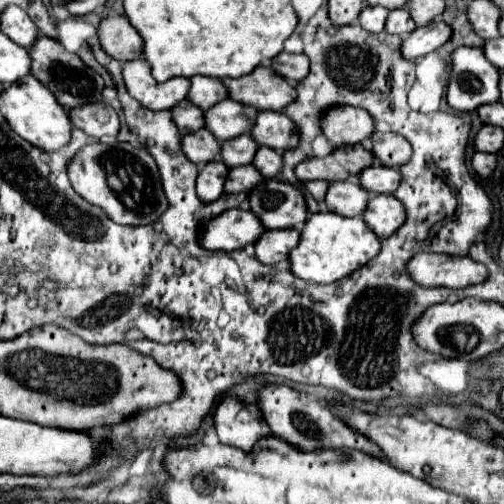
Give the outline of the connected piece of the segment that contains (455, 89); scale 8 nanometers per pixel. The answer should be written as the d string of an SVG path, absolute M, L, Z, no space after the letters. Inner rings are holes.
M460 47L452 55L452 79L448 83L446 99L452 109L456 111L474 111L480 105L486 103L496 103L500 101L500 69L494 67L482 49L472 49L472 47Z

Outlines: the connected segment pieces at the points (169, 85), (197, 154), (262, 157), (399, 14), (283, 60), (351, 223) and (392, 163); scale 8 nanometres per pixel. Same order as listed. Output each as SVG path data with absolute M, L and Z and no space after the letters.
M146 59L124 63L124 81L130 95L152 111L170 111L188 97L190 79L170 79L158 83L152 77L152 67Z
M196 131L190 135L184 135L182 149L186 157L196 165L206 165L214 159L220 159L220 143L210 131Z
M260 147L252 165L258 165L262 175L272 179L272 177L276 177L278 171L282 171L282 153L268 149L268 147Z
M398 9L398 11L390 11L390 19L386 21L386 31L392 35L408 35L416 29L414 19L410 17L410 13L406 9Z
M282 53L278 59L272 61L272 67L288 81L302 81L310 73L310 59L306 55L294 55L294 53Z
M334 213L310 215L296 249L290 253L292 273L312 283L336 283L366 265L380 253L380 237L366 225L364 217L342 217Z
M374 133L372 139L372 153L380 165L386 167L402 167L412 157L412 145L398 133Z

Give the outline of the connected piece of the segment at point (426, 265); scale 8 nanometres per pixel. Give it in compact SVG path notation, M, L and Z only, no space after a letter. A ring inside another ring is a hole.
M418 253L406 265L410 277L426 287L450 287L464 289L468 285L478 285L488 279L488 269L470 257L438 255L438 253Z

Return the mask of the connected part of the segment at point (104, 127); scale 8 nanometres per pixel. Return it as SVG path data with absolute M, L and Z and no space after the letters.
M92 103L90 107L78 107L78 111L70 111L70 119L74 127L80 127L84 133L100 139L104 135L116 137L120 133L120 121L116 111L104 103Z

